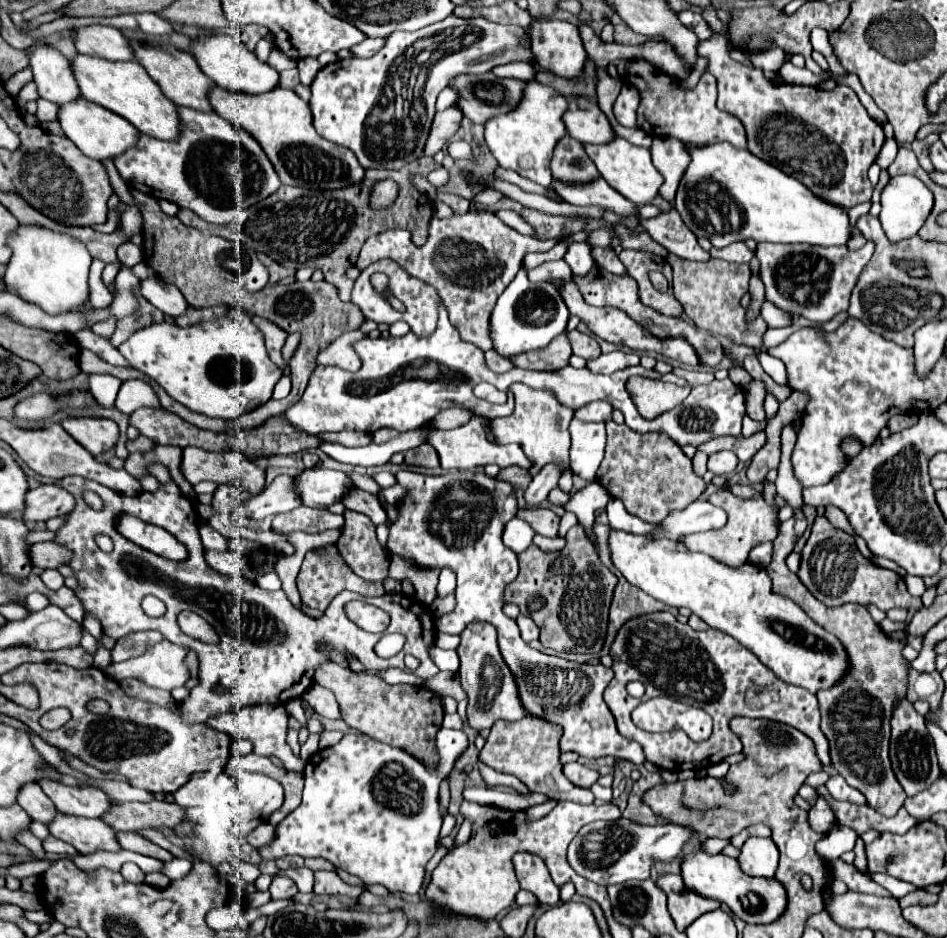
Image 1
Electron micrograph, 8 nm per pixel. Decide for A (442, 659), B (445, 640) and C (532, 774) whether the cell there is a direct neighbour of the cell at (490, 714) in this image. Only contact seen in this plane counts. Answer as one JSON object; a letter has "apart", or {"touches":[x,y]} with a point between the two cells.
{"A":{"touches":[459,659]},"B":{"touches":[458,642]},"C":{"touches":[508,719]}}

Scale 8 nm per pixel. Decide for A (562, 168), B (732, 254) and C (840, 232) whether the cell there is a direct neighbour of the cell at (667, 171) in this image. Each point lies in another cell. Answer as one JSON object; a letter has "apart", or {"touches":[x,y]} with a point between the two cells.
{"A":"apart","B":"apart","C":{"touches":[684,172]}}

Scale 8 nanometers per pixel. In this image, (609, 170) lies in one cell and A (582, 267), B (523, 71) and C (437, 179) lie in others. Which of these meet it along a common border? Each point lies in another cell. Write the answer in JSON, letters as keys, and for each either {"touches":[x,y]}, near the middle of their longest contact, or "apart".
{"A":"apart","B":"apart","C":"apart"}

